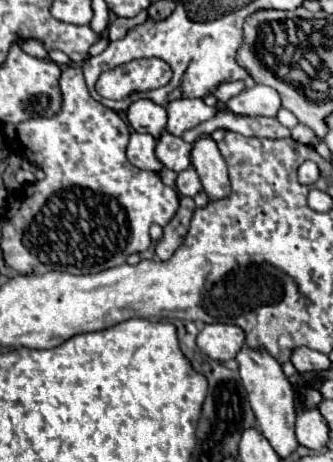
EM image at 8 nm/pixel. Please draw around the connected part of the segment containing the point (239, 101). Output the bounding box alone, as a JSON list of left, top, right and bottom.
[224,85,280,117]

